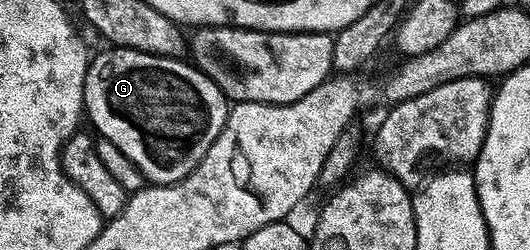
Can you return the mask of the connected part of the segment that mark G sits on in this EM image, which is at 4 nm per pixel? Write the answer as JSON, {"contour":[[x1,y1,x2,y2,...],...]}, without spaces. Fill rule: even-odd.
{"contour":[[111,46,106,50,108,52,100,56,90,57,85,74,83,111,86,119,91,119,90,127,102,139,113,142,117,150,133,158,135,165,152,185,179,183,199,165,209,146,213,146,217,134,221,134,229,113,227,97,204,72,186,59,154,56,132,48]]}

